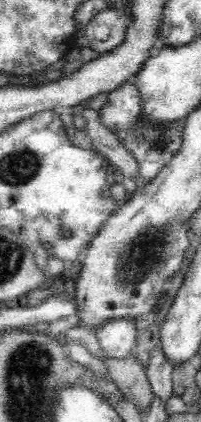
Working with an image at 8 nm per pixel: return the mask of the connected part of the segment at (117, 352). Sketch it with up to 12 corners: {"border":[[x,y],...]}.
{"border":[[135,320],[111,321],[96,332],[108,358],[134,356]]}

